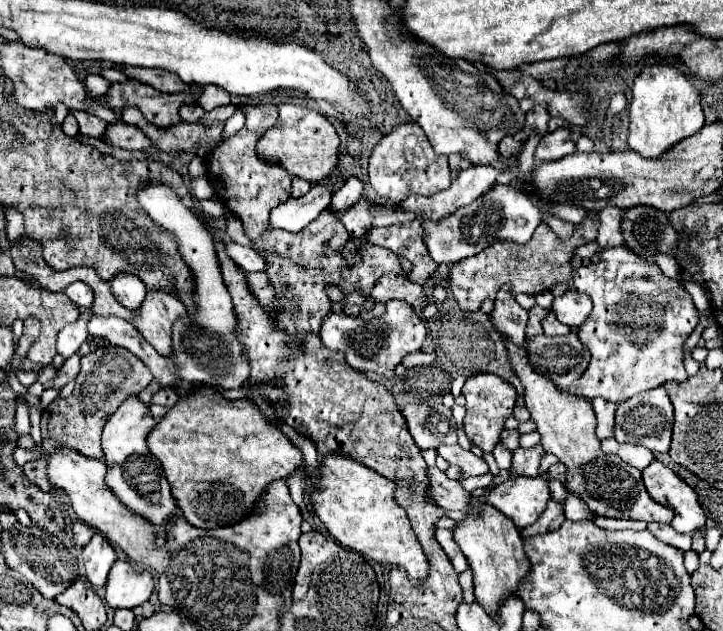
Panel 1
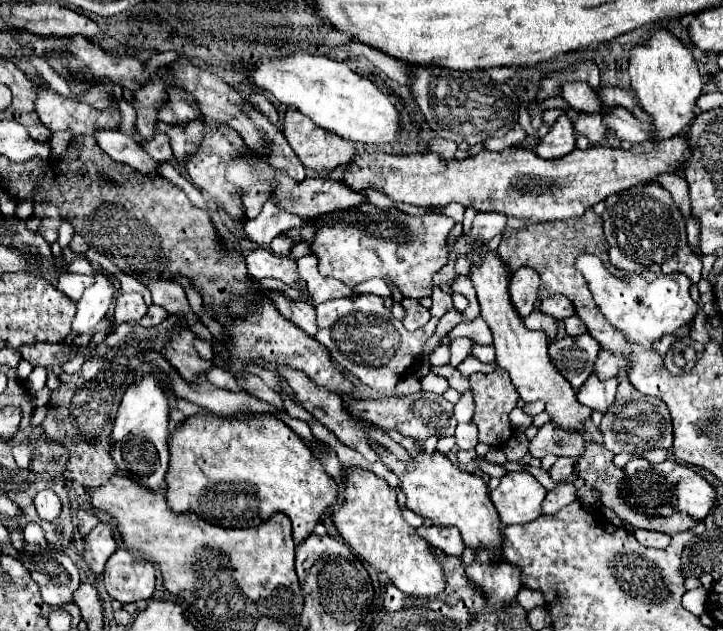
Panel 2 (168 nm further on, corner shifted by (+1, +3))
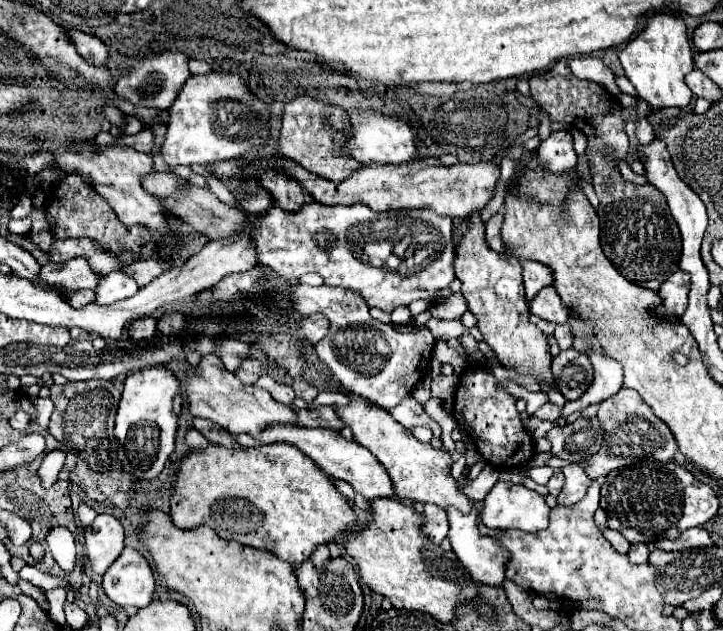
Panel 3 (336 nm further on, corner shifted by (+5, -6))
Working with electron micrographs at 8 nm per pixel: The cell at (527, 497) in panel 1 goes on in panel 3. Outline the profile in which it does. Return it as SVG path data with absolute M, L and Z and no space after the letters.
M497 481L493 485L493 489L483 499L481 521L489 529L503 529L503 531L519 529L519 531L535 533L535 531L547 529L547 525L549 525L549 511L551 511L551 507L545 503L545 499L537 491L529 491L523 485Z

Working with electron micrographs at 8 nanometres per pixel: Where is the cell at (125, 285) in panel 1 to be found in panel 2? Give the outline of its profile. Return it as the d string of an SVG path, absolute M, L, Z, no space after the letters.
M139 292L119 294L115 300L115 324L123 324L127 320L139 320L147 312L147 304Z

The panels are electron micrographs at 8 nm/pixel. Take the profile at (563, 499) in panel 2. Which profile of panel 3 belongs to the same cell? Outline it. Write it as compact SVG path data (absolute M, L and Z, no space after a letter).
M569 463L567 467L563 467L563 475L565 475L565 487L559 493L557 503L573 505L585 497L585 491L593 483L593 479L589 479L583 469L577 469L577 463Z

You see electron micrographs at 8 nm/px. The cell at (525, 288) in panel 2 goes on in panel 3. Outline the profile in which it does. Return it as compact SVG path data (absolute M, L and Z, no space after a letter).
M523 261L523 283L527 299L533 299L539 289L553 283L553 273L545 265L539 265L539 261Z

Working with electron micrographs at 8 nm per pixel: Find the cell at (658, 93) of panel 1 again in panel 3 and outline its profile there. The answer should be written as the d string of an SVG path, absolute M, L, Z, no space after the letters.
M655 13L649 17L645 29L625 45L619 53L625 77L633 83L639 99L657 109L689 105L693 99L691 89L685 85L685 75L693 71L693 53L687 39L687 27L675 13Z

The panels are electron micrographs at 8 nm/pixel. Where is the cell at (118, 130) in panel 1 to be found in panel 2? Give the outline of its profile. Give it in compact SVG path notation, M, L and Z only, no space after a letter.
M157 134L149 142L139 142L139 146L157 162L171 160L171 146L169 146L169 136L167 134Z

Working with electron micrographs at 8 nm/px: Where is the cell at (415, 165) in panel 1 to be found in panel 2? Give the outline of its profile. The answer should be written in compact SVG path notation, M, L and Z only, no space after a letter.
M433 138L427 144L425 152L437 152L437 156L441 156L441 160L453 160L457 150L457 144L453 144L451 140L443 140L443 138Z

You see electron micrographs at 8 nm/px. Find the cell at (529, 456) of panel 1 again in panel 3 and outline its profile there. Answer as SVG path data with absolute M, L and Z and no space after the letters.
M579 417L575 423L567 423L565 427L553 427L547 433L551 441L551 453L569 463L577 463L583 457L591 457L601 449L603 429L597 417L585 419Z

